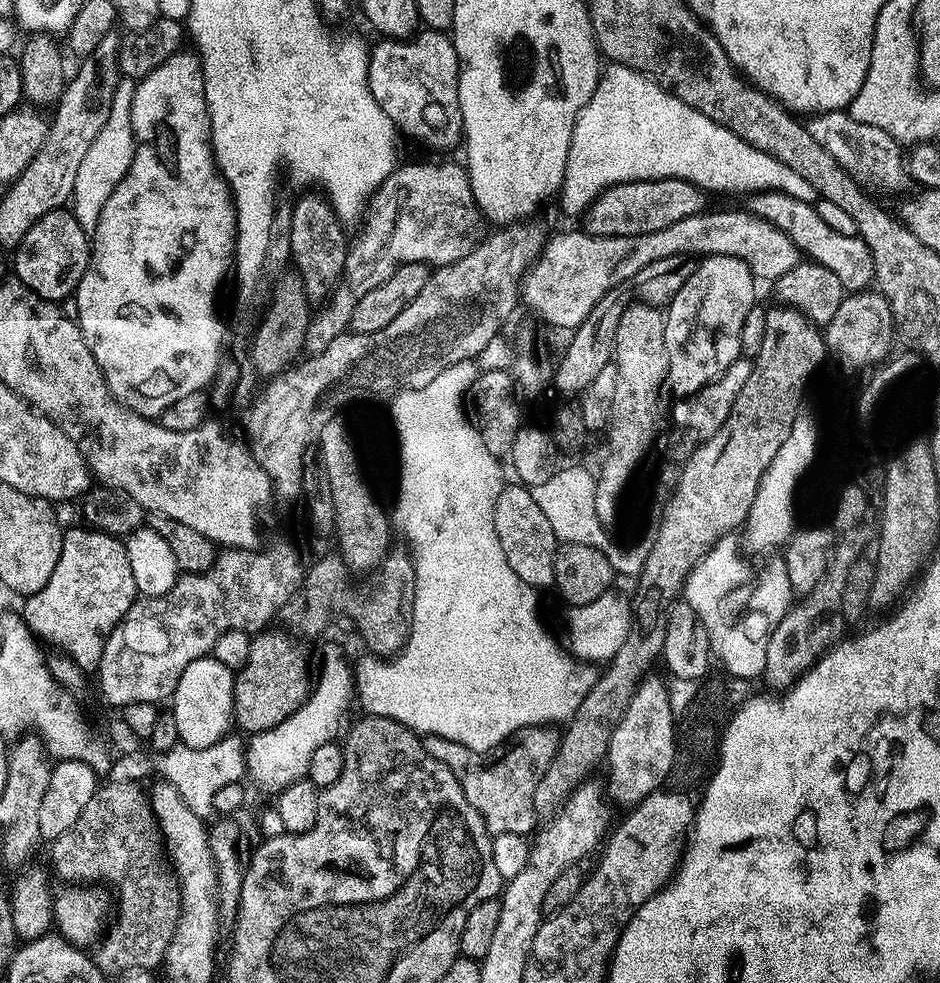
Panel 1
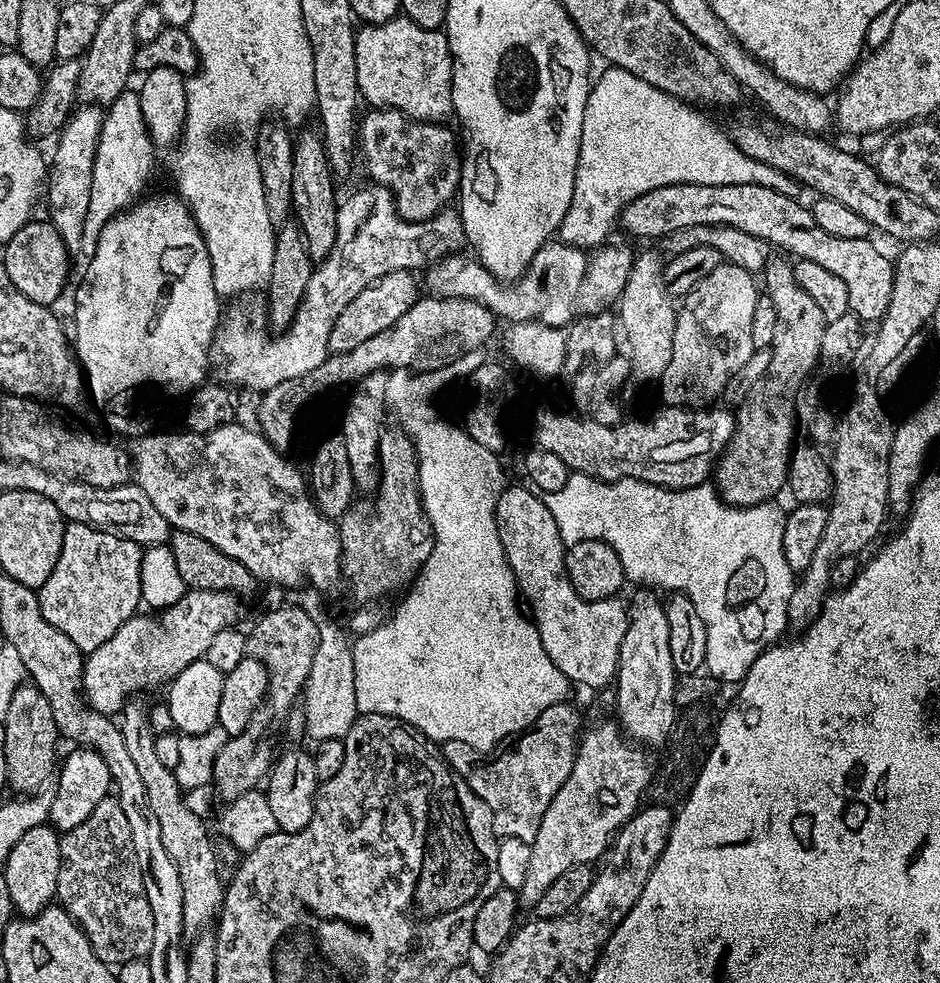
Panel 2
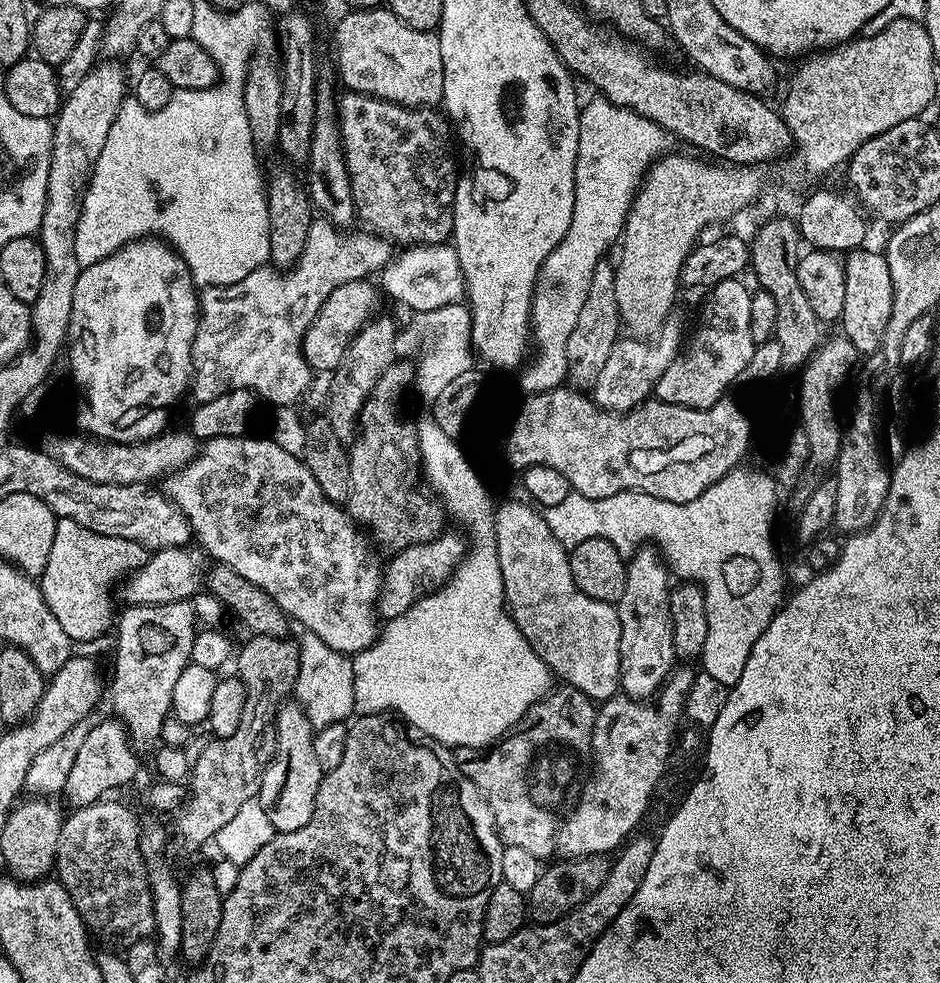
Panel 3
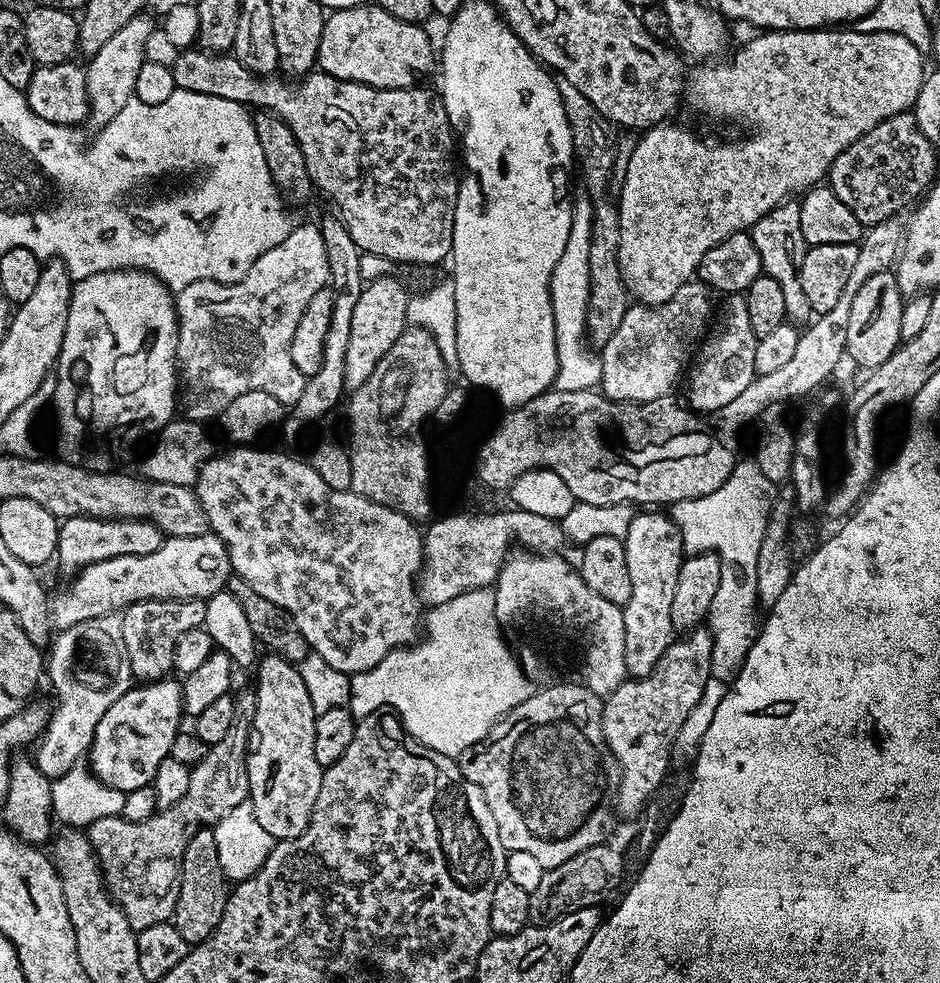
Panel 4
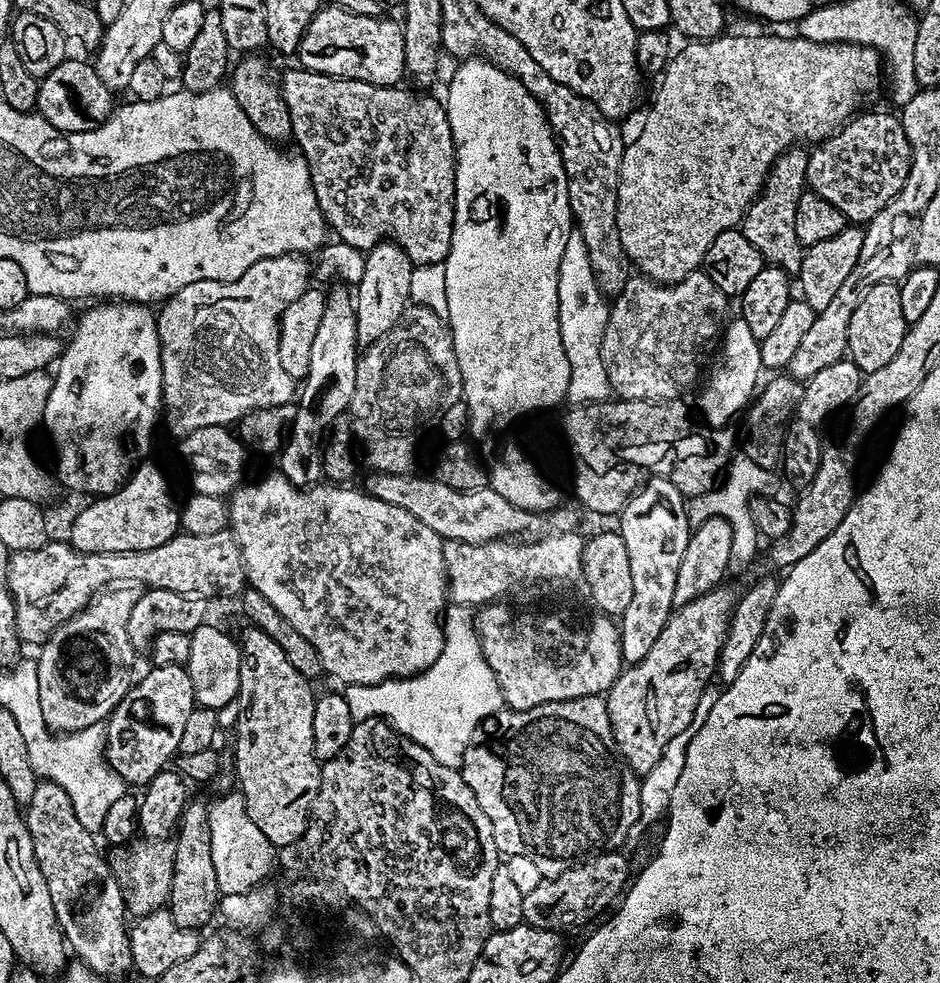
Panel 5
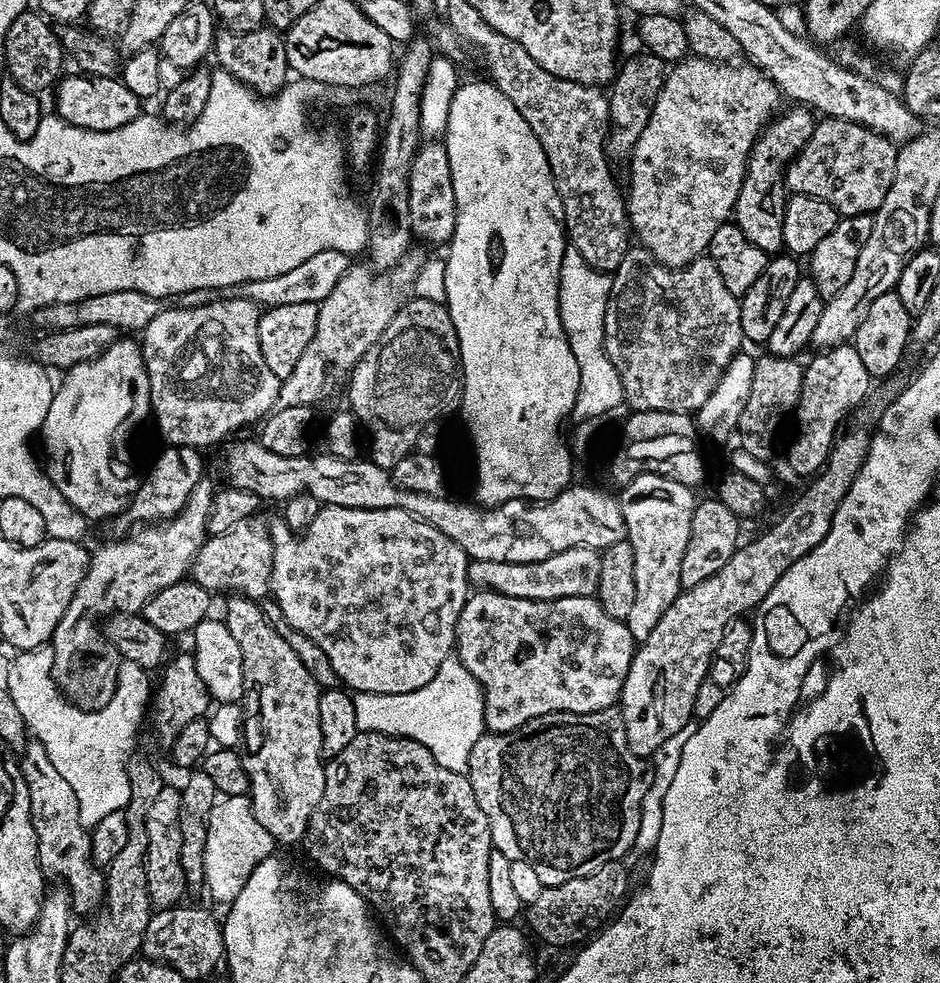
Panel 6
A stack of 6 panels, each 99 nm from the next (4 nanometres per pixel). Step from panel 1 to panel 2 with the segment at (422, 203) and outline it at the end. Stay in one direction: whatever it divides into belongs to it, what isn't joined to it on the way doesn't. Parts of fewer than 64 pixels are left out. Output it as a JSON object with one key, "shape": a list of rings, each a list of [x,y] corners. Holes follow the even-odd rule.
{"shape":[[[371,186],[372,188],[360,188],[348,201],[341,203],[336,210],[336,238],[338,246],[313,267],[312,277],[306,286],[304,303],[296,311],[294,322],[284,331],[279,333],[277,340],[268,340],[269,329],[263,315],[256,316],[248,324],[245,332],[240,332],[240,320],[236,316],[225,315],[221,319],[217,329],[216,337],[212,339],[212,351],[210,353],[210,364],[221,381],[225,385],[245,384],[253,388],[256,394],[269,392],[274,386],[278,386],[287,380],[299,380],[301,376],[310,374],[322,362],[327,360],[330,353],[328,343],[330,342],[330,330],[334,330],[334,322],[338,322],[338,314],[366,290],[374,281],[380,280],[391,272],[403,272],[405,270],[427,269],[429,264],[441,260],[443,256],[455,256],[465,247],[464,223],[460,220],[459,211],[443,210],[428,220],[412,223],[401,219],[396,209],[394,193],[389,188]]]}

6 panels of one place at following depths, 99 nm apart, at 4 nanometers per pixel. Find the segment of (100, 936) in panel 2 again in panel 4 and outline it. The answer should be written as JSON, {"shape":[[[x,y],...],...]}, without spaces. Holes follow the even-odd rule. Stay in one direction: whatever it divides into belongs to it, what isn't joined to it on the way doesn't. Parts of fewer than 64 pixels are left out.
{"shape":[[[159,809],[158,812],[160,813],[160,818],[157,818],[154,814],[144,823],[131,823],[121,815],[102,818],[98,822],[92,823],[86,830],[87,838],[94,849],[102,877],[104,878],[105,888],[113,901],[122,910],[129,922],[129,926],[135,932],[141,932],[149,926],[167,923],[173,917],[177,894],[179,892],[178,885],[168,886],[168,884],[170,884],[170,878],[172,878],[172,862],[180,854],[184,824],[178,818],[171,821],[170,815],[165,814],[163,809]],[[172,854],[174,854],[174,858],[166,858],[166,856],[172,856]],[[160,858],[162,858],[162,876],[164,876],[164,864],[166,864],[165,888],[162,884],[146,884],[146,882],[152,882],[154,874],[160,874],[160,870],[156,870]],[[150,860],[154,860],[154,868],[148,868]]]}

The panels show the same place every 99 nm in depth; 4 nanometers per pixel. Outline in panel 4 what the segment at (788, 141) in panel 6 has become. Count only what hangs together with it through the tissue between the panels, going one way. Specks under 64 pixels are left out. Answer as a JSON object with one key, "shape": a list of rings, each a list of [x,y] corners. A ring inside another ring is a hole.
{"shape":[[[796,202],[779,204],[774,210],[767,212],[758,222],[753,224],[750,235],[754,247],[758,249],[758,258],[763,275],[774,278],[778,287],[782,289],[782,295],[786,302],[786,317],[796,326],[804,326],[813,319],[814,313],[806,293],[802,291],[802,278],[798,267],[797,257],[792,257],[792,248],[803,249],[805,247],[802,238],[802,214],[800,205]]]}

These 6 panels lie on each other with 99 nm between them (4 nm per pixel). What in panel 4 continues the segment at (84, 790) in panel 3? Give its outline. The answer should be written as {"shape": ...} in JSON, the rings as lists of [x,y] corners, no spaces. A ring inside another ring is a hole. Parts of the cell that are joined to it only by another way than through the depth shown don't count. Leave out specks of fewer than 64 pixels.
{"shape":[[[172,679],[133,686],[102,714],[102,722],[94,730],[94,742],[88,748],[86,764],[106,786],[125,794],[147,788],[154,774],[158,774],[158,766],[172,754],[174,738],[182,730],[180,716],[185,715],[184,689],[179,679]]]}

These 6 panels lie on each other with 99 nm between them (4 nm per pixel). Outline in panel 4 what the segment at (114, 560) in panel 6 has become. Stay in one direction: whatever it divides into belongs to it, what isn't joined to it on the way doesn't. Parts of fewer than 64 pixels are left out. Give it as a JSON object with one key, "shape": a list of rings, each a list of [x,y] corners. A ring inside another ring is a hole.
{"shape":[[[113,614],[61,628],[47,649],[46,680],[52,683],[57,704],[52,716],[50,712],[47,717],[46,729],[34,755],[34,763],[46,777],[64,776],[87,757],[102,714],[133,687],[130,654],[126,654],[120,621],[121,617]]]}

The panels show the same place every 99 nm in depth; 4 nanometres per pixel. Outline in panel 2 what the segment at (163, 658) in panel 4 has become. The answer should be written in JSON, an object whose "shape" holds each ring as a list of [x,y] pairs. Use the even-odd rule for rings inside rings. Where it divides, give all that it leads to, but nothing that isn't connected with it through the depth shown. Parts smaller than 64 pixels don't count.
{"shape":[[[136,698],[129,699],[118,720],[120,733],[126,742],[126,751],[134,761],[134,767],[146,786],[146,798],[150,798],[150,810],[158,818],[158,831],[162,833],[162,846],[170,854],[170,862],[178,870],[178,882],[182,882],[182,914],[185,929],[204,930],[219,917],[224,906],[226,891],[225,877],[220,877],[220,864],[216,861],[216,848],[208,837],[205,821],[190,806],[186,806],[184,792],[173,769],[162,766],[156,757],[154,742],[156,736],[148,721],[148,708],[140,705]],[[124,716],[124,717],[123,717]]]}

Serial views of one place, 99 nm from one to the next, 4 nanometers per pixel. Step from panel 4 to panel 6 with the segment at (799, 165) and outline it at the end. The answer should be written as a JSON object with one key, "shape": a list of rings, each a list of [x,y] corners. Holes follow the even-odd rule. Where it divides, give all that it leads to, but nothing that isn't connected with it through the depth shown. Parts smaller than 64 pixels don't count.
{"shape":[[[685,58],[673,65],[664,77],[664,85],[658,94],[658,102],[654,102],[654,114],[650,114],[650,122],[646,122],[646,130],[642,130],[642,138],[634,146],[630,157],[632,173],[628,176],[628,190],[626,188],[626,205],[628,222],[631,231],[636,236],[643,248],[649,252],[665,268],[685,268],[692,260],[699,260],[708,251],[710,238],[714,238],[714,230],[729,223],[736,207],[736,199],[742,190],[744,182],[744,169],[748,166],[748,156],[756,145],[760,133],[768,127],[770,121],[777,115],[776,96],[778,89],[774,81],[759,68],[751,63],[729,62],[717,64],[715,60],[701,60],[699,58]]]}

